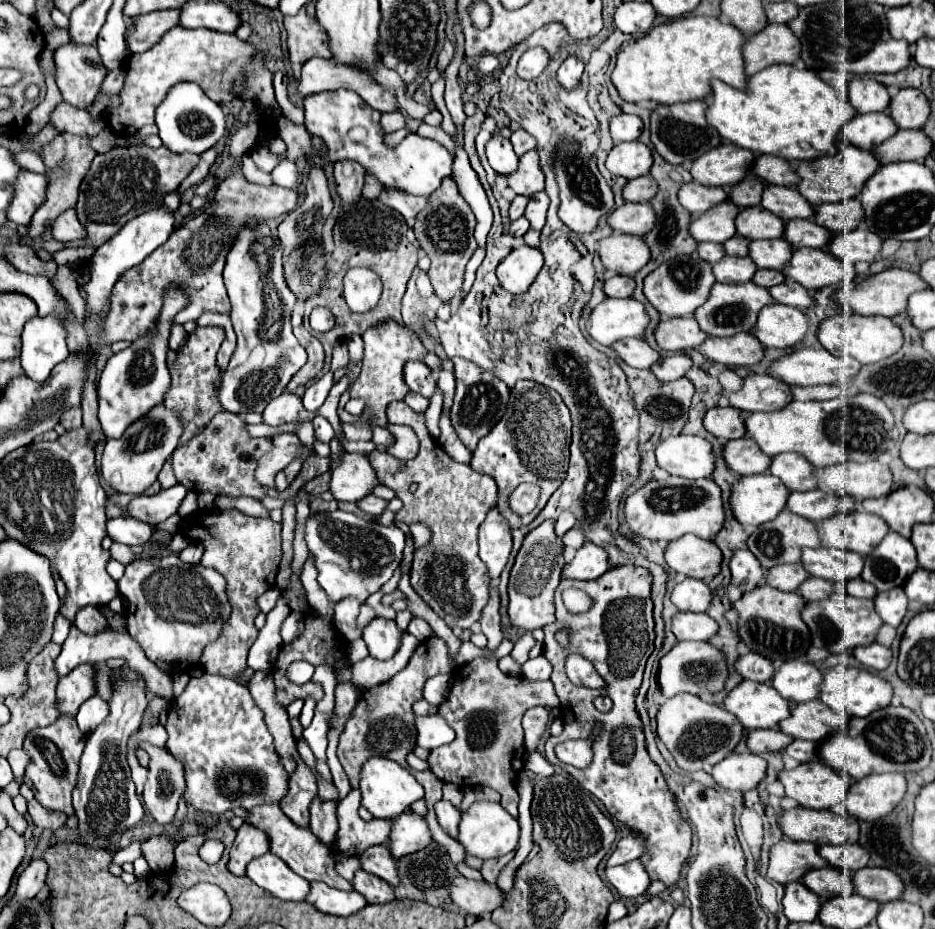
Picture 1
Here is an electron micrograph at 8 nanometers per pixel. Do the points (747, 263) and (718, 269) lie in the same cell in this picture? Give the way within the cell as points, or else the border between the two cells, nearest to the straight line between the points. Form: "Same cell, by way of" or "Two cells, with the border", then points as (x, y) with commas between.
Same cell, by way of (732, 268)

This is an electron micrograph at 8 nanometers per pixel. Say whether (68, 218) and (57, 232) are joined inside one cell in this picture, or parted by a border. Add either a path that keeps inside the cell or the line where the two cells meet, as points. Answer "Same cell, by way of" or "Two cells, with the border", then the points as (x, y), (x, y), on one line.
Same cell, by way of (70, 226)

